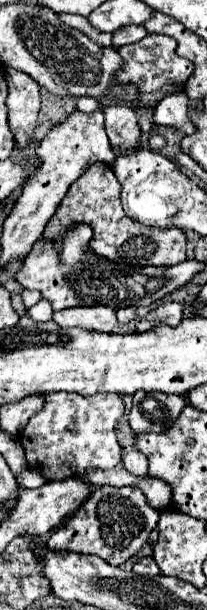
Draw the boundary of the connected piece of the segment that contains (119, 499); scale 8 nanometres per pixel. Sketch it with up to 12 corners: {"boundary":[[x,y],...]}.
{"boundary":[[96,487],[54,551],[122,565],[160,511],[138,487]]}

